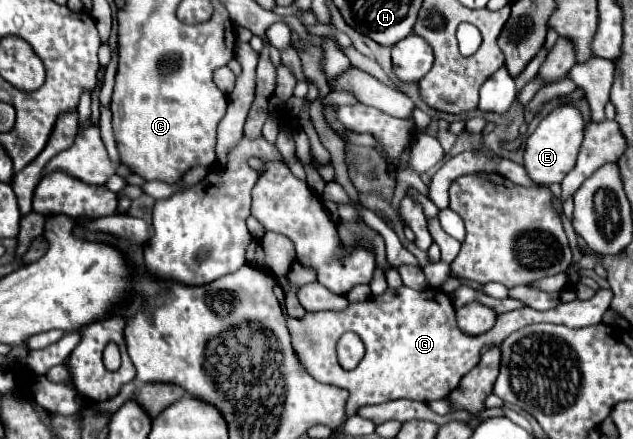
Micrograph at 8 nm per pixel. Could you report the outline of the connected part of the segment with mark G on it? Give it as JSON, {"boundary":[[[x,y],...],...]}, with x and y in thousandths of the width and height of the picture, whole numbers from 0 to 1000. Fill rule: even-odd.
{"boundary":[[[637,649],[630,658],[611,658],[605,672],[592,672],[580,686],[551,690],[551,699],[542,708],[498,708],[482,713],[476,727],[453,722],[453,749],[460,759],[463,800],[469,804],[469,818],[482,845],[507,872],[532,877],[551,891],[545,950],[555,950],[573,923],[592,923],[621,909],[649,909],[665,918],[703,909],[725,877],[728,859],[757,827],[760,790],[766,781],[788,786],[804,759],[839,736],[877,736],[902,749],[943,740],[953,731],[965,681],[965,658],[946,658],[927,686],[908,681],[867,708],[823,699],[788,718],[776,754],[757,768],[744,768],[725,754],[719,736],[719,699],[697,658],[652,663]],[[545,754],[570,763],[580,795],[573,822],[558,845],[545,845],[532,827],[529,786]]]}

